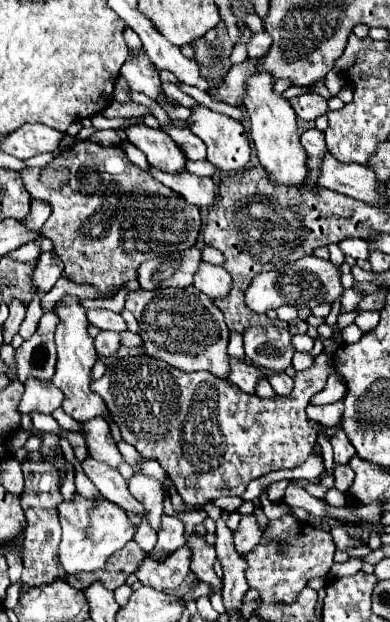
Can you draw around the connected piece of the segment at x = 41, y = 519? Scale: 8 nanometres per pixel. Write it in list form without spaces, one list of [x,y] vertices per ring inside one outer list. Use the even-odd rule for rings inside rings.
[[[24,461],[22,465],[26,487],[22,493],[22,507],[26,513],[28,527],[24,531],[24,541],[20,545],[24,571],[22,581],[26,585],[40,585],[40,583],[52,583],[54,577],[60,575],[60,563],[56,561],[56,549],[60,543],[60,523],[58,523],[58,511],[56,507],[62,503],[62,493],[58,489],[60,473],[50,461]]]

